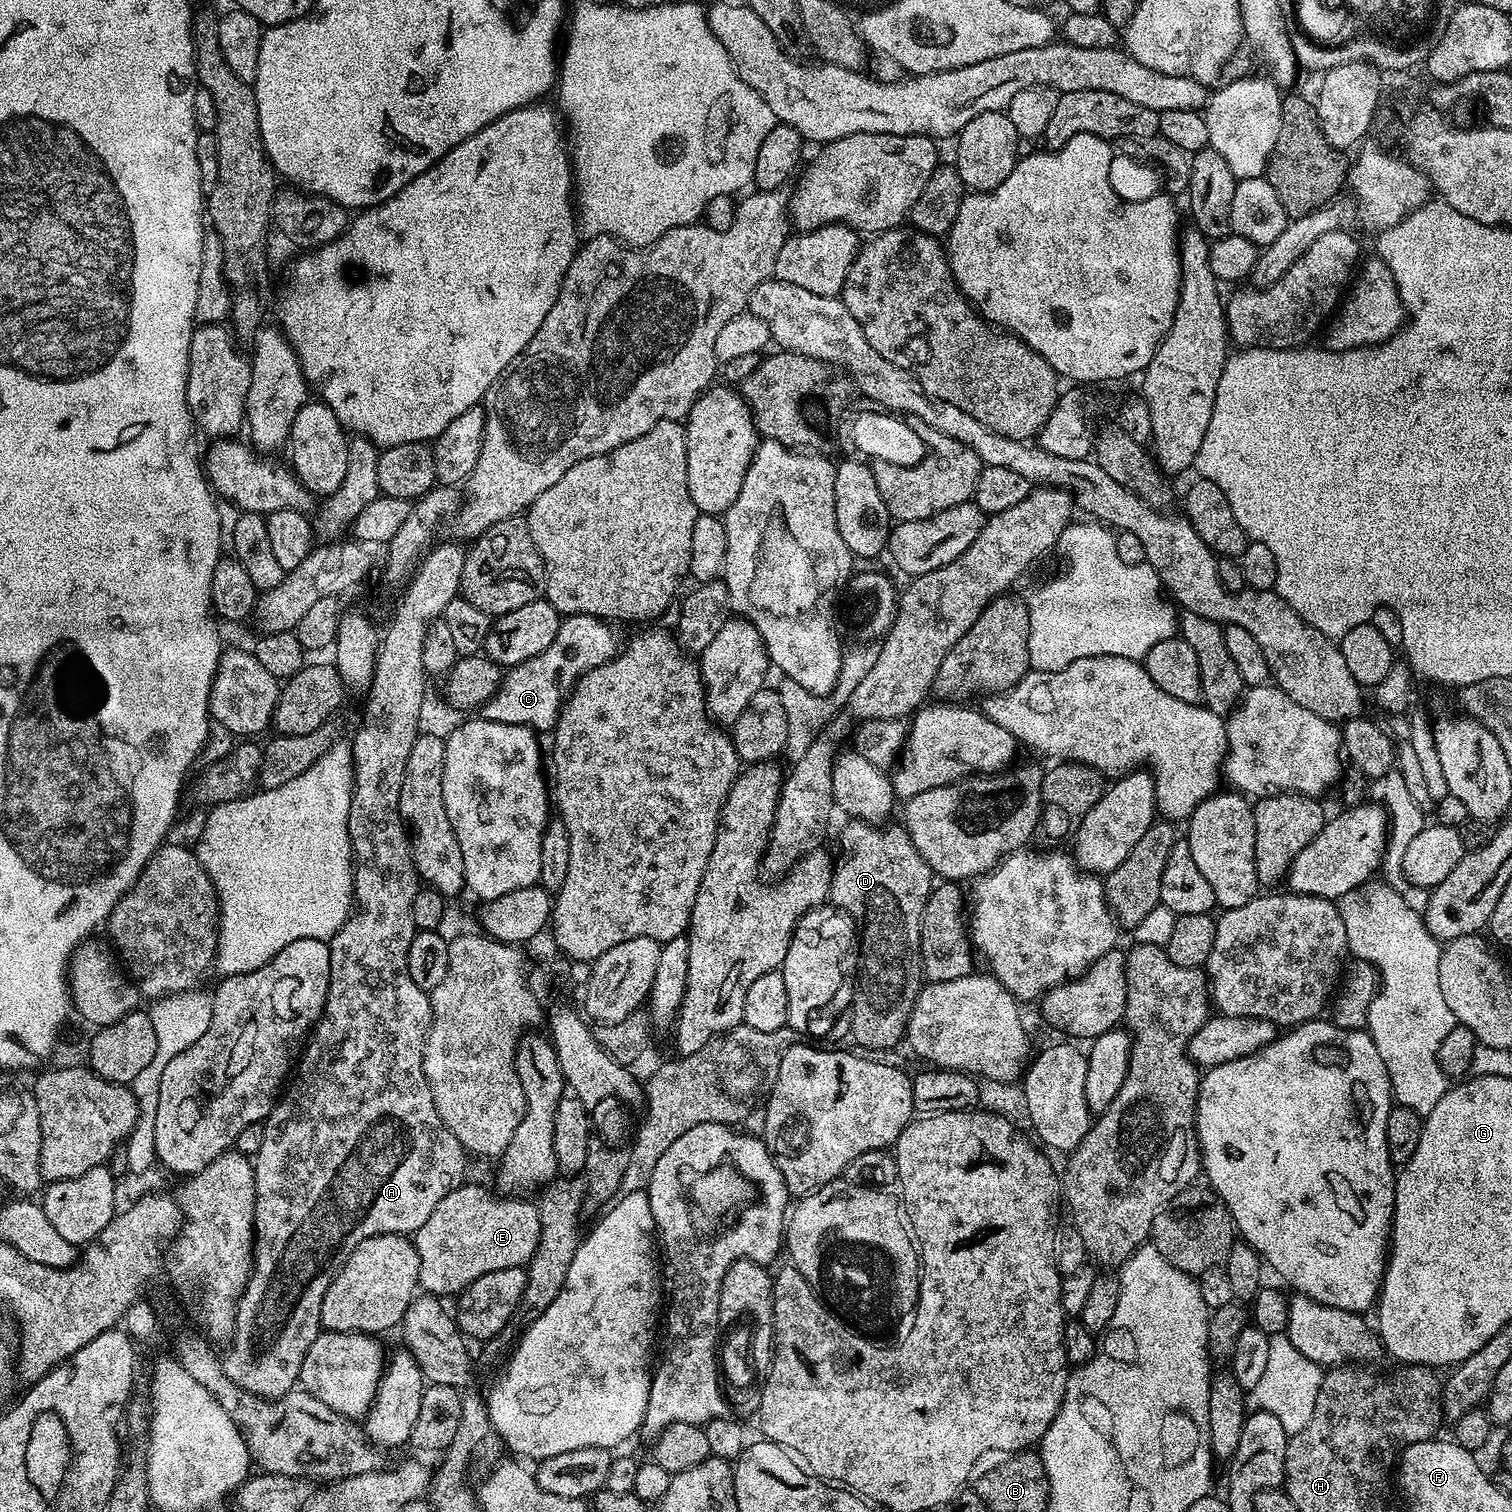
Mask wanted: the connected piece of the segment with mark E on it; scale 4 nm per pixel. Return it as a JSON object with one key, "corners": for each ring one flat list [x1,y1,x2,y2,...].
{"corners":[[465,1182,438,1206,414,1234,420,1259,420,1288,437,1298,455,1297,482,1274,524,1268,532,1261,542,1238,539,1207,528,1198,495,1200,480,1184]]}

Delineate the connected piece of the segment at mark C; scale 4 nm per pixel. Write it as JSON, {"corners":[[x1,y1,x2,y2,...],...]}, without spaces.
{"corners":[[564,616,554,642,550,642,542,654,526,658,526,662,507,669,503,673,499,690,485,704,480,705,479,715,490,722,526,724,537,733,551,733,565,699,576,687,577,680,618,655,618,644,616,648,616,636,612,628,609,621,596,616]]}

